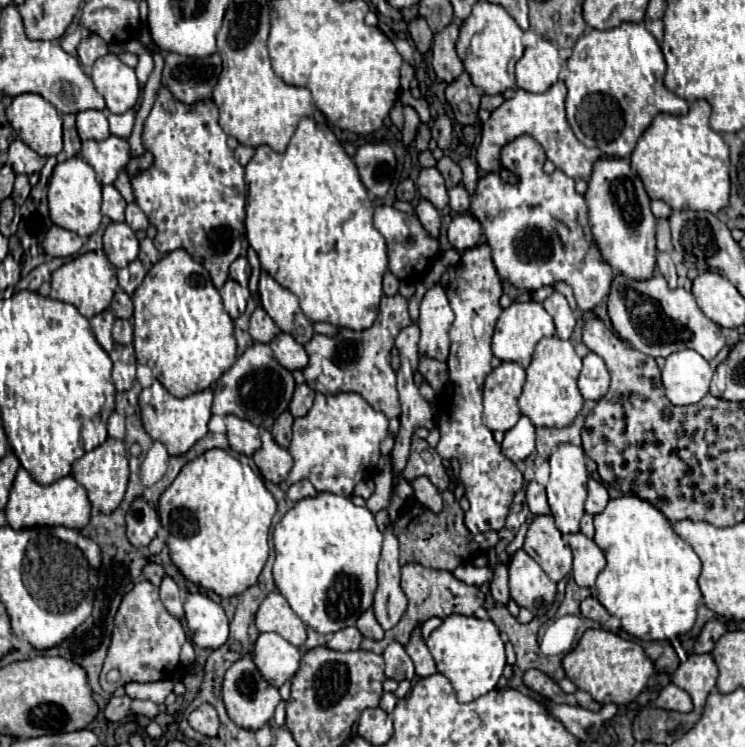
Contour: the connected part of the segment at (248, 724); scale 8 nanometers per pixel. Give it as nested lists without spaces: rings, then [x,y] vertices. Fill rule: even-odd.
[[[244,654],[240,660],[236,660],[224,674],[224,684],[222,684],[222,696],[224,696],[224,704],[228,710],[228,716],[242,728],[248,730],[258,730],[260,726],[264,726],[266,722],[270,722],[274,708],[280,702],[280,694],[278,688],[270,686],[262,674],[258,672],[252,654]]]

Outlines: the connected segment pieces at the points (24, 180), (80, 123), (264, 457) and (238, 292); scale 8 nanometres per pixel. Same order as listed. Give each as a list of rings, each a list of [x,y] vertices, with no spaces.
[[[20,174],[16,176],[16,182],[14,182],[14,192],[12,192],[12,199],[16,205],[21,206],[30,194],[32,189],[31,184],[28,184],[28,176],[26,174]]]
[[[84,110],[76,114],[76,126],[82,140],[106,140],[110,136],[110,124],[106,112],[102,110]]]
[[[262,430],[260,438],[262,438],[262,446],[254,452],[252,460],[256,462],[260,474],[266,480],[280,484],[286,480],[286,476],[292,468],[292,456],[286,448],[282,448],[280,444],[274,442],[274,438],[268,430]]]
[[[228,280],[222,288],[220,288],[220,296],[224,300],[224,308],[232,318],[238,318],[242,312],[245,312],[248,300],[250,298],[250,291],[234,282]]]

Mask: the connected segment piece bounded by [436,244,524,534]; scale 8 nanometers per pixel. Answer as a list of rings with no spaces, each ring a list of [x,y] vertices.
[[[478,244],[470,250],[466,250],[456,266],[456,280],[448,286],[448,300],[454,310],[454,322],[450,328],[450,356],[448,356],[448,370],[450,370],[450,414],[448,414],[448,400],[440,400],[436,410],[436,426],[440,430],[440,442],[436,446],[436,452],[444,458],[456,458],[460,464],[460,480],[464,484],[464,494],[470,502],[470,510],[466,512],[466,528],[472,534],[488,532],[488,530],[502,530],[504,520],[508,514],[508,506],[514,498],[514,494],[522,488],[524,478],[522,472],[502,454],[500,444],[492,438],[492,432],[482,424],[482,386],[486,376],[490,374],[492,366],[492,334],[496,320],[502,312],[498,300],[502,296],[502,280],[494,268],[492,252],[488,244]]]

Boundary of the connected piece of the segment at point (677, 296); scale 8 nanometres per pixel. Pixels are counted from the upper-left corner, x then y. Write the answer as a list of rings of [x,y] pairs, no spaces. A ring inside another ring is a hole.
[[[654,272],[648,280],[630,280],[628,276],[616,274],[606,304],[608,316],[618,336],[634,350],[652,358],[666,358],[676,350],[684,350],[686,346],[696,350],[702,358],[712,360],[726,346],[726,338],[722,336],[720,326],[704,316],[696,304],[694,294],[682,286],[672,290],[666,278],[658,272]]]

